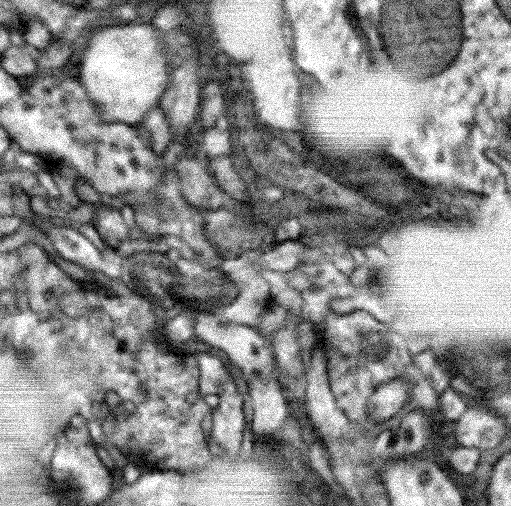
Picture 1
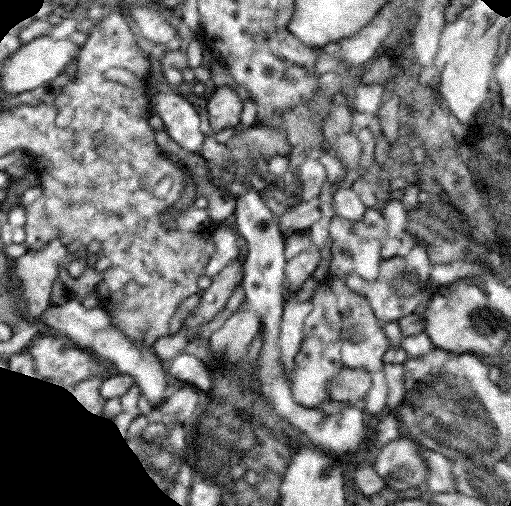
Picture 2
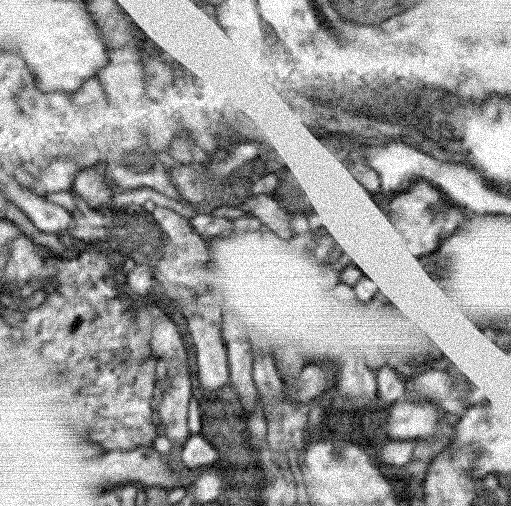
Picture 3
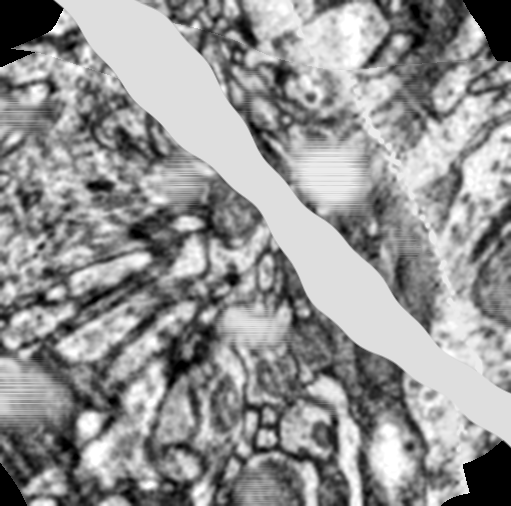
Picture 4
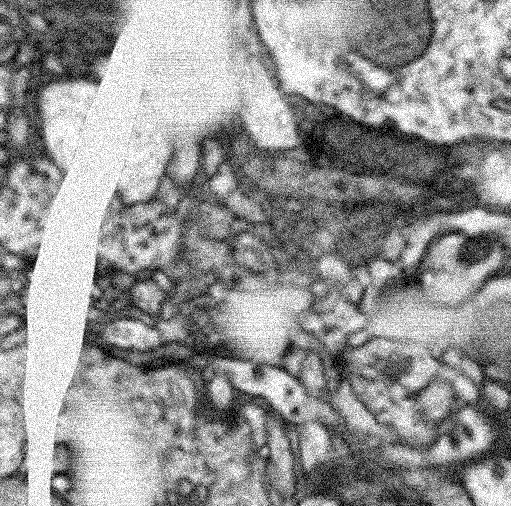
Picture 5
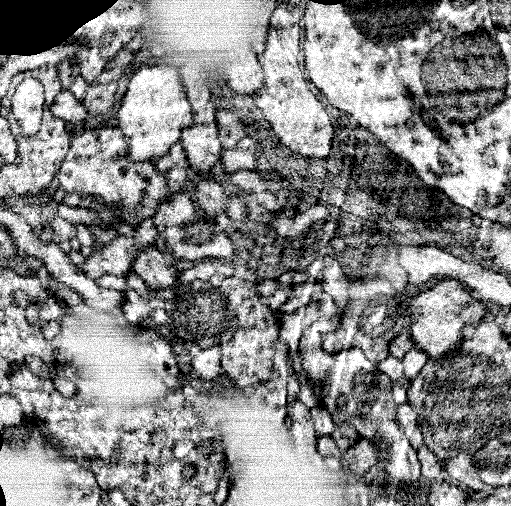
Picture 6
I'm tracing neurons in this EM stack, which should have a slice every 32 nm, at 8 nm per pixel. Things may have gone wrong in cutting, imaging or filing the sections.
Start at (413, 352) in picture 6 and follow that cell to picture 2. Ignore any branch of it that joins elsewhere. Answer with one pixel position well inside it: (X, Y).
(417, 347)

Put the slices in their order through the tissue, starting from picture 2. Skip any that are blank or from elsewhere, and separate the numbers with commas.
2, 5, 1, 4, 3, 6

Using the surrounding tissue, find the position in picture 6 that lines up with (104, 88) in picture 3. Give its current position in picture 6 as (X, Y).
(187, 148)

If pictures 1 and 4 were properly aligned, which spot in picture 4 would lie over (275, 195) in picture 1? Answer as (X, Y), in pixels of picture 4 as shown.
(373, 231)

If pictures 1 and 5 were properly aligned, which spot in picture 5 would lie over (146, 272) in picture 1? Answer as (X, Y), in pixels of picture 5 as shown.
(196, 319)

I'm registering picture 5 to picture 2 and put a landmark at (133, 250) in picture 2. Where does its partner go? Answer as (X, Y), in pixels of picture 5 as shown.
(209, 461)

